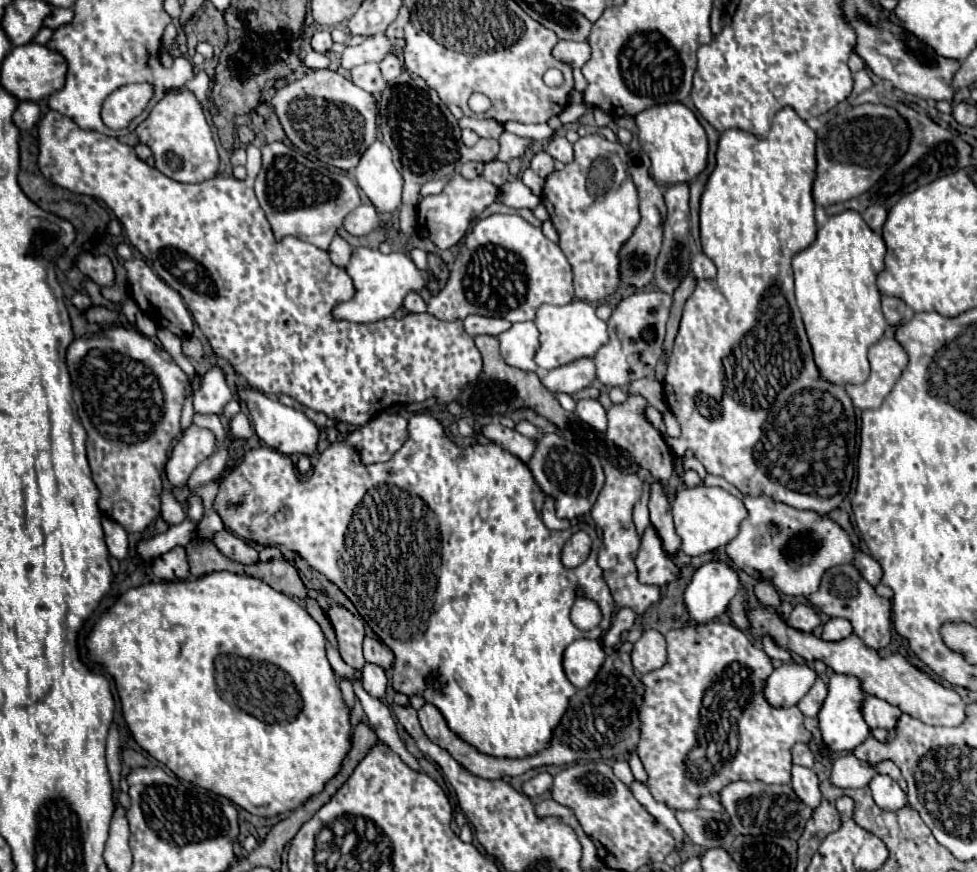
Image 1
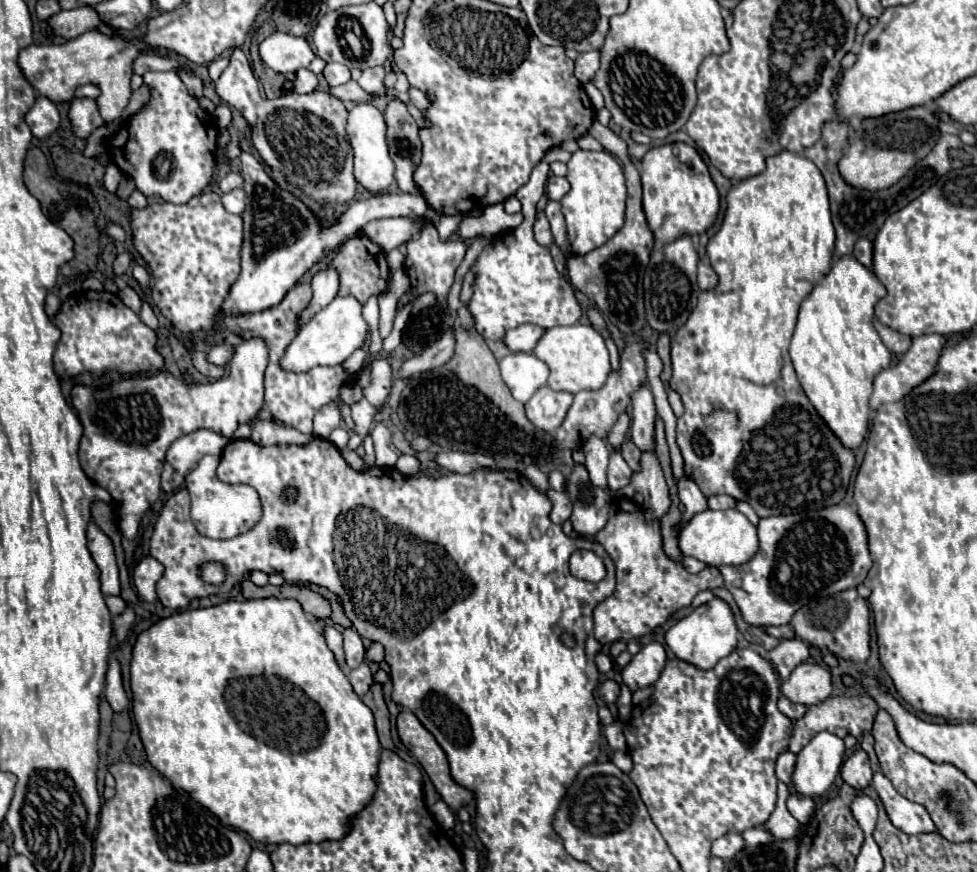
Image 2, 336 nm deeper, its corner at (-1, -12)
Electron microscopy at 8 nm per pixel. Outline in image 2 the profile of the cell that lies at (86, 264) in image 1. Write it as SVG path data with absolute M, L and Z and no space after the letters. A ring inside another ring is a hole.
M125 287L123 291L119 291L119 297L121 297L123 303L125 303L127 307L131 307L135 313L141 311L141 297L139 297L137 291L133 291L131 287Z

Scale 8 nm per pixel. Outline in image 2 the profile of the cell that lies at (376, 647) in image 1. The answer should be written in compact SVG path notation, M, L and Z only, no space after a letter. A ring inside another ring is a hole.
M353 627L343 631L343 649L345 649L345 661L347 661L349 669L355 669L363 663L365 647L363 647L361 635Z

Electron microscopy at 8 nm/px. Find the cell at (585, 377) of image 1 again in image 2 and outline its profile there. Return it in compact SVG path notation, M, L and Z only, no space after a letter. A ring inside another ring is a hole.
M549 387L537 389L537 393L525 403L527 419L541 431L553 433L565 419L573 403L571 393L559 393Z

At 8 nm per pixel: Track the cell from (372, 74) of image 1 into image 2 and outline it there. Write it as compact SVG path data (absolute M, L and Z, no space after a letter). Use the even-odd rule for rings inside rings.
M327 63L325 69L323 69L323 77L327 79L329 85L343 85L351 79L351 73L341 63Z

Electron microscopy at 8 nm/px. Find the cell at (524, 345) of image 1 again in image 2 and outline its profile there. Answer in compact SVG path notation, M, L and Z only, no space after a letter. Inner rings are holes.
M509 353L499 361L499 367L501 379L521 403L527 403L539 387L547 385L549 367L533 353Z

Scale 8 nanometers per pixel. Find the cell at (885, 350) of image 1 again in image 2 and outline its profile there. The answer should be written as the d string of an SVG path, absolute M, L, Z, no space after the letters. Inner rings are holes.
M921 335L921 337L915 337L913 343L911 343L911 349L901 357L901 361L897 365L881 371L875 377L873 395L871 395L871 409L877 409L883 403L895 403L895 401L899 401L913 387L917 387L919 383L927 381L935 373L935 367L937 367L937 361L939 361L939 351L945 347L945 343L947 341L945 341L943 335Z

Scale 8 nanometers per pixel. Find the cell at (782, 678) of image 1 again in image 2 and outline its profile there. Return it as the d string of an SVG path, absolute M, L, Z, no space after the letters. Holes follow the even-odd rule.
M801 663L781 685L781 693L801 705L817 705L831 695L831 673L817 663Z

